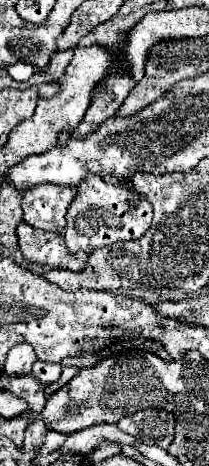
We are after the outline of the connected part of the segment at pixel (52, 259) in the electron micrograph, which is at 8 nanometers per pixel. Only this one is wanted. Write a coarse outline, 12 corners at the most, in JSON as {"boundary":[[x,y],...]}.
{"boundary":[[17,227],[27,261],[81,271],[85,251],[69,253],[59,233]]}

